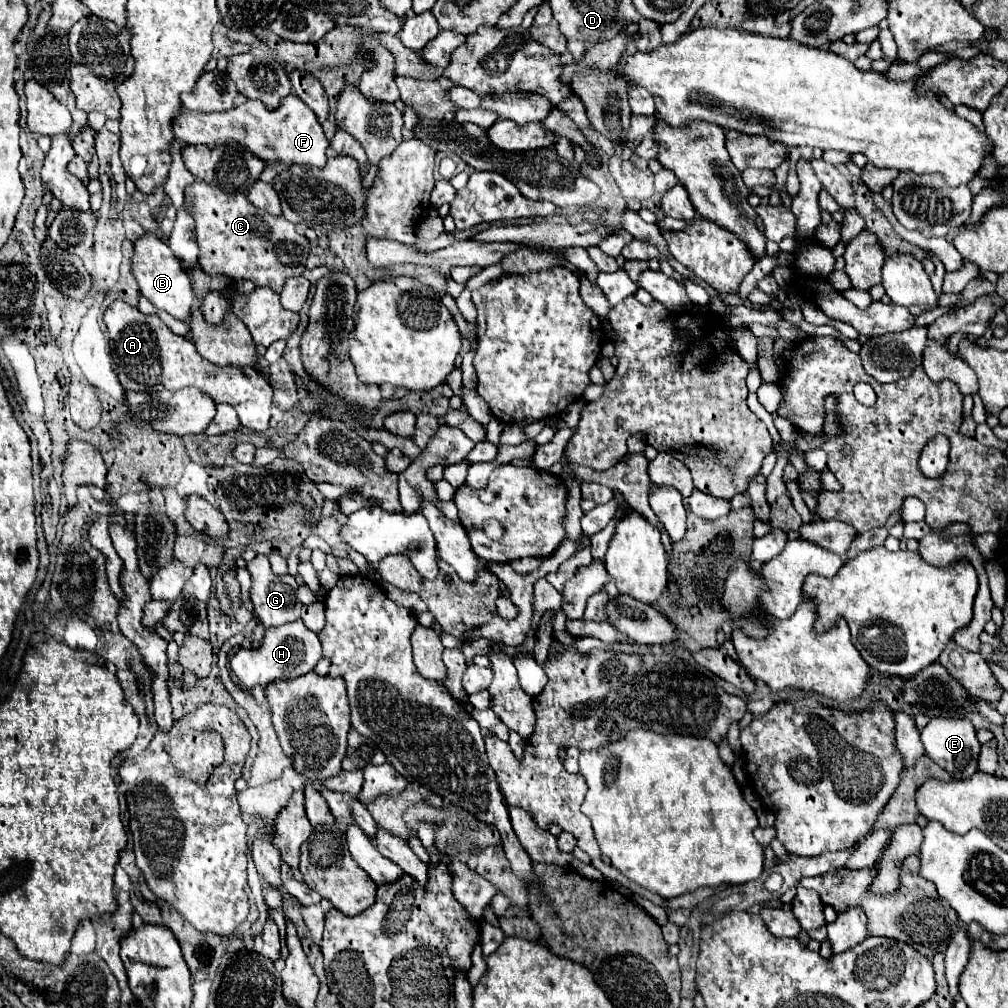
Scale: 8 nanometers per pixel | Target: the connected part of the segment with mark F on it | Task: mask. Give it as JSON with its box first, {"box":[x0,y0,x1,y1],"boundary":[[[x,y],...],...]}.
{"box":[174,95,328,167],"boundary":[[[288,95],[280,101],[278,109],[268,109],[262,101],[246,101],[224,113],[190,113],[182,109],[174,117],[174,135],[188,145],[226,145],[228,141],[238,141],[244,149],[254,153],[266,163],[286,163],[286,165],[308,165],[324,167],[328,139],[318,123],[318,117],[310,113],[308,105],[302,105],[296,95]]]}

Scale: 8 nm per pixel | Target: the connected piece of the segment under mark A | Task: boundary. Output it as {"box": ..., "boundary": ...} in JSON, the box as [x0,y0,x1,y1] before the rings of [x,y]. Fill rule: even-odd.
{"box":[104,301,272,431],"boundary":[[[114,301],[106,313],[104,323],[112,339],[112,359],[116,365],[118,379],[126,391],[154,393],[156,383],[168,391],[182,387],[198,387],[208,393],[216,403],[228,403],[236,409],[238,419],[252,431],[266,431],[270,423],[272,407],[272,385],[266,375],[258,369],[218,369],[210,361],[198,355],[194,343],[186,337],[174,335],[158,315],[144,315],[138,307],[124,301]],[[160,365],[160,375],[156,375]]]}

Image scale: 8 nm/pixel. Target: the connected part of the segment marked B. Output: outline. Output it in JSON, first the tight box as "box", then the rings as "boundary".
{"box":[132,231,194,321],"boundary":[[[146,231],[142,237],[134,243],[134,255],[132,255],[132,275],[138,281],[140,293],[160,311],[166,311],[172,317],[180,321],[188,321],[190,309],[194,303],[194,291],[190,285],[190,279],[186,273],[182,273],[178,257],[170,253],[170,247],[160,241],[154,233]]]}

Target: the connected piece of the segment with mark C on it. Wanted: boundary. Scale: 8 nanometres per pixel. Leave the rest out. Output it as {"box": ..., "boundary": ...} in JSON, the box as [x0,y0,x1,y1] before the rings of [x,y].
{"box":[186,179,310,291],"boundary":[[[198,179],[186,187],[186,201],[194,209],[198,261],[206,273],[226,275],[232,281],[250,279],[272,291],[282,291],[288,277],[304,273],[310,243],[296,231],[294,223],[264,213],[244,193],[226,193],[218,185],[206,185]]]}

